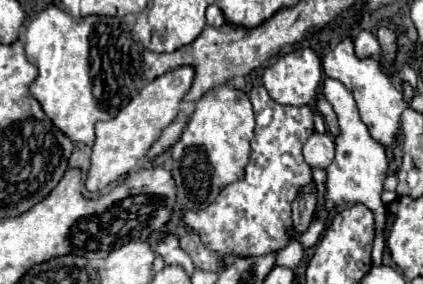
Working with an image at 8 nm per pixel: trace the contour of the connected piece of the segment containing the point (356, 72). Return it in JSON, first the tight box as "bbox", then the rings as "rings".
{"bbox":[323,38,407,152],"rings":[[[345,38],[323,58],[323,70],[329,78],[339,80],[341,84],[345,84],[347,90],[353,92],[361,120],[367,124],[371,136],[375,136],[375,140],[379,140],[387,148],[387,152],[391,152],[393,138],[399,130],[399,118],[401,112],[407,108],[407,102],[403,98],[403,92],[393,86],[389,72],[383,68],[383,64],[375,58],[359,58],[355,54],[353,40]]]}

